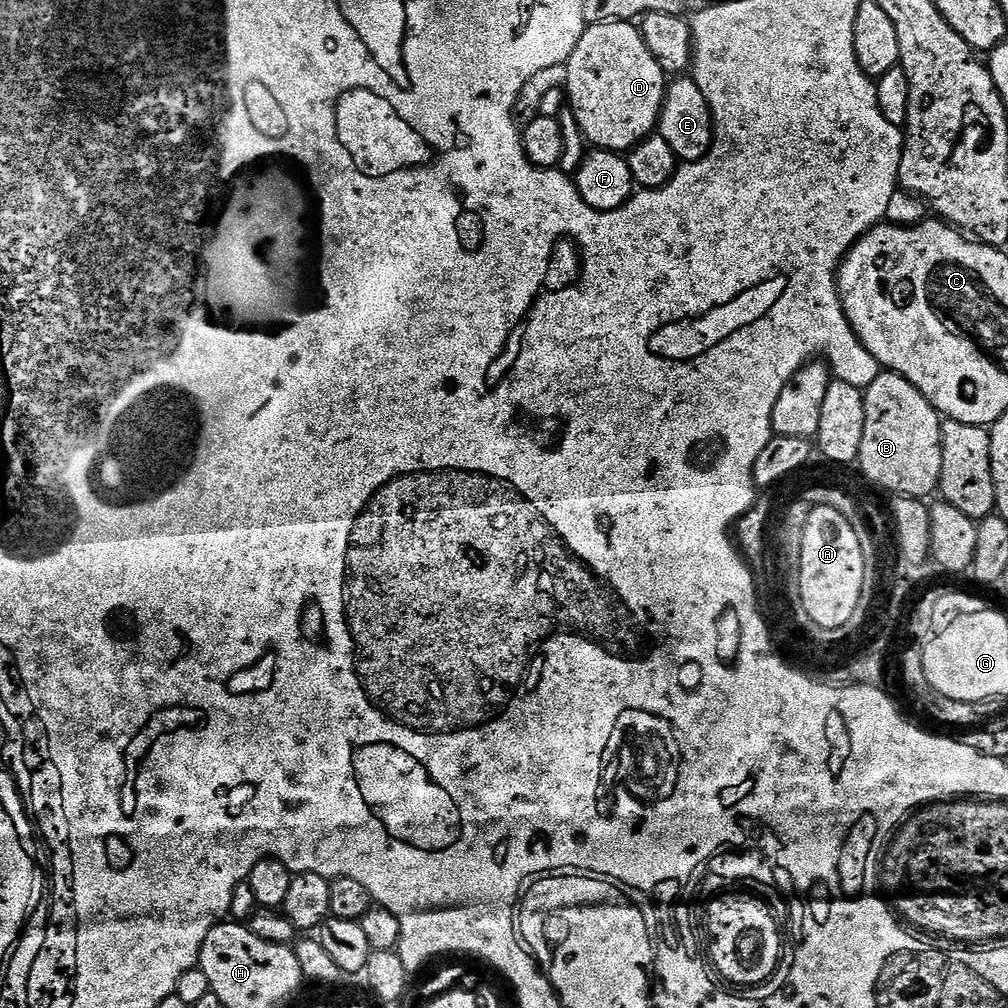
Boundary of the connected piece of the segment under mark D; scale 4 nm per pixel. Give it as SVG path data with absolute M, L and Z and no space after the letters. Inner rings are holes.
M589 23L567 67L566 100L589 145L624 154L657 131L664 109L666 77L635 23Z

